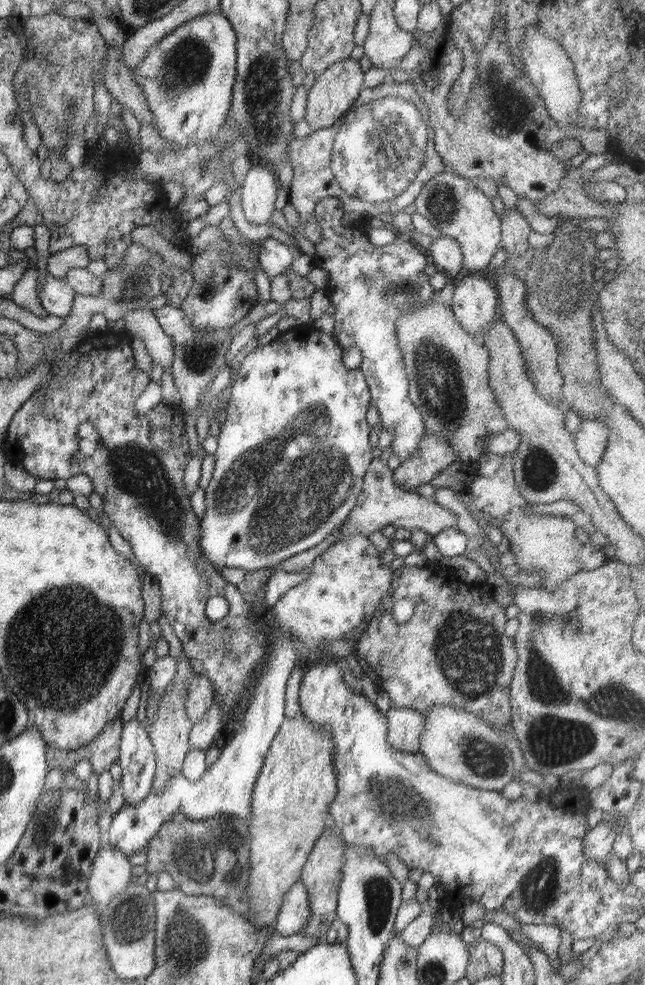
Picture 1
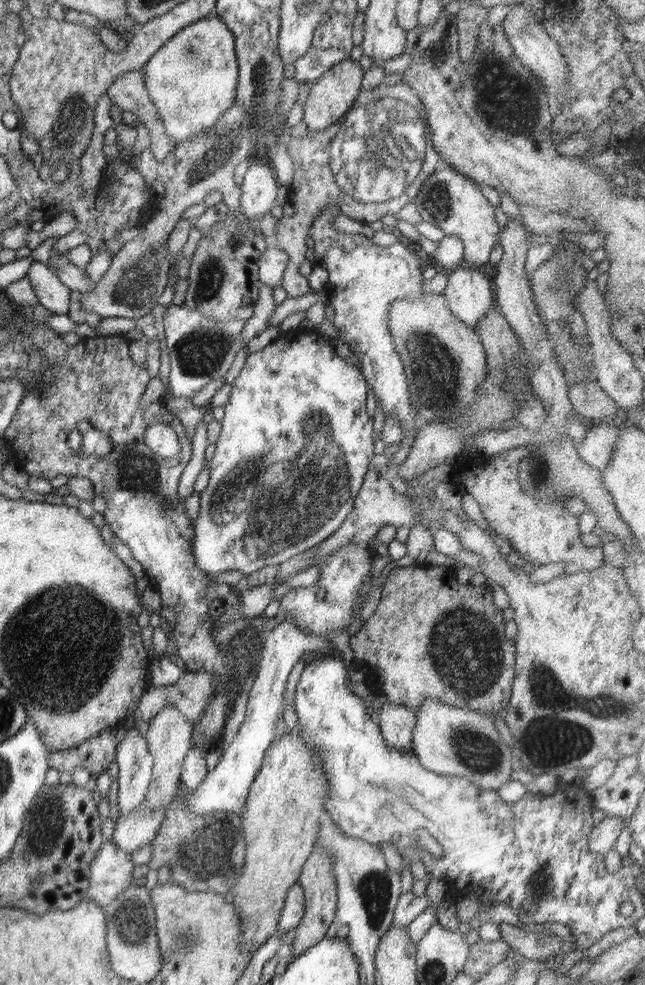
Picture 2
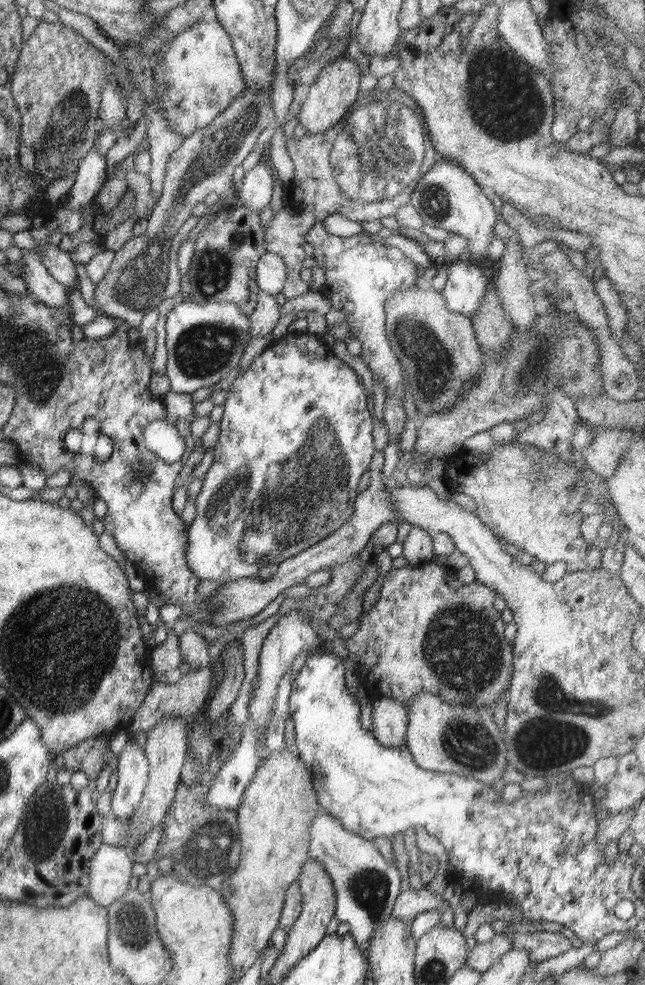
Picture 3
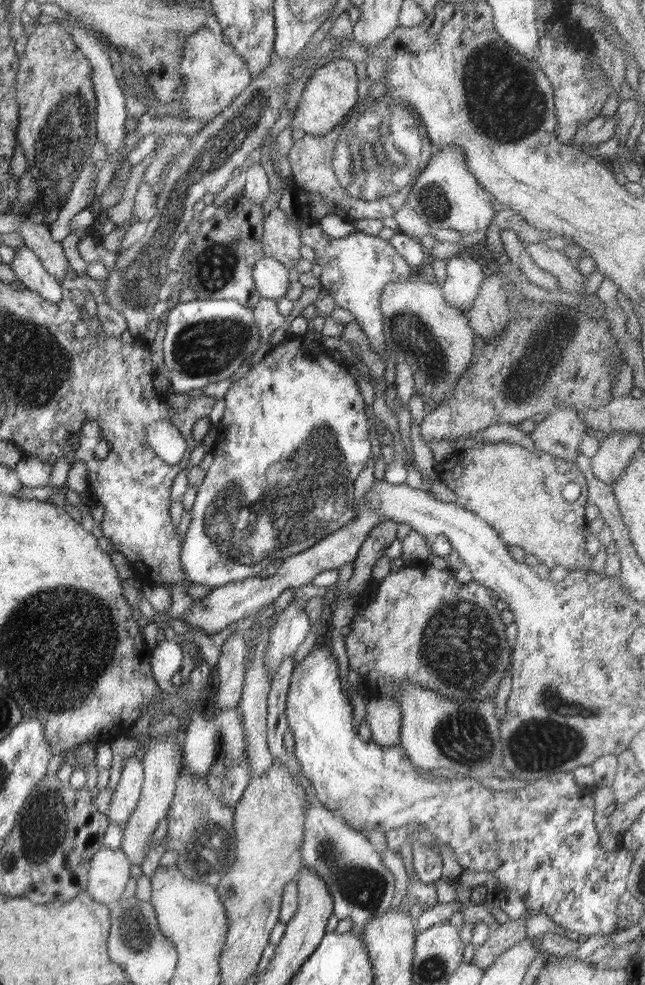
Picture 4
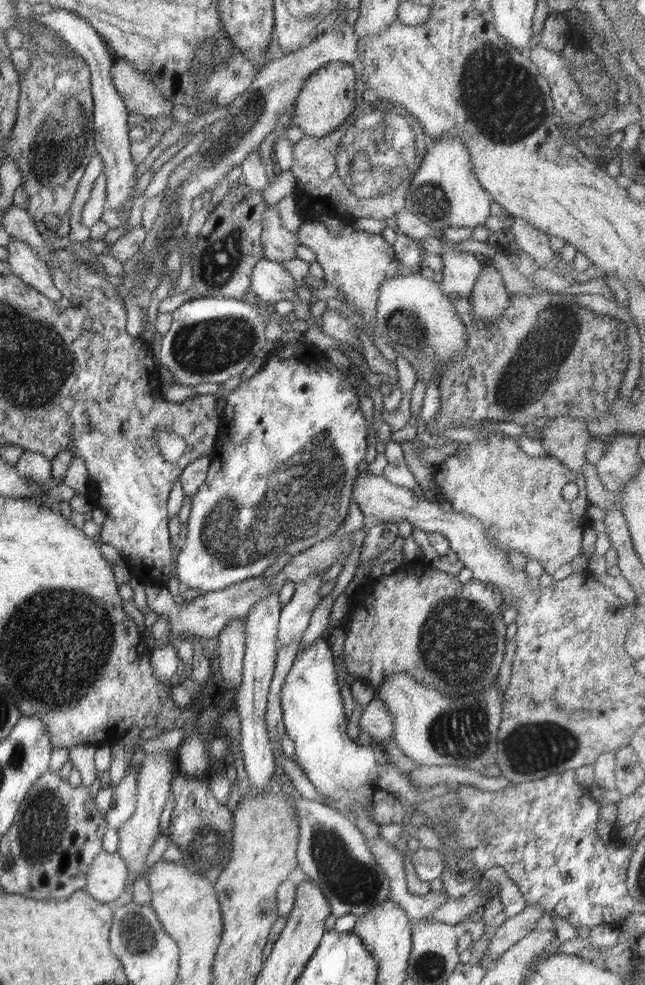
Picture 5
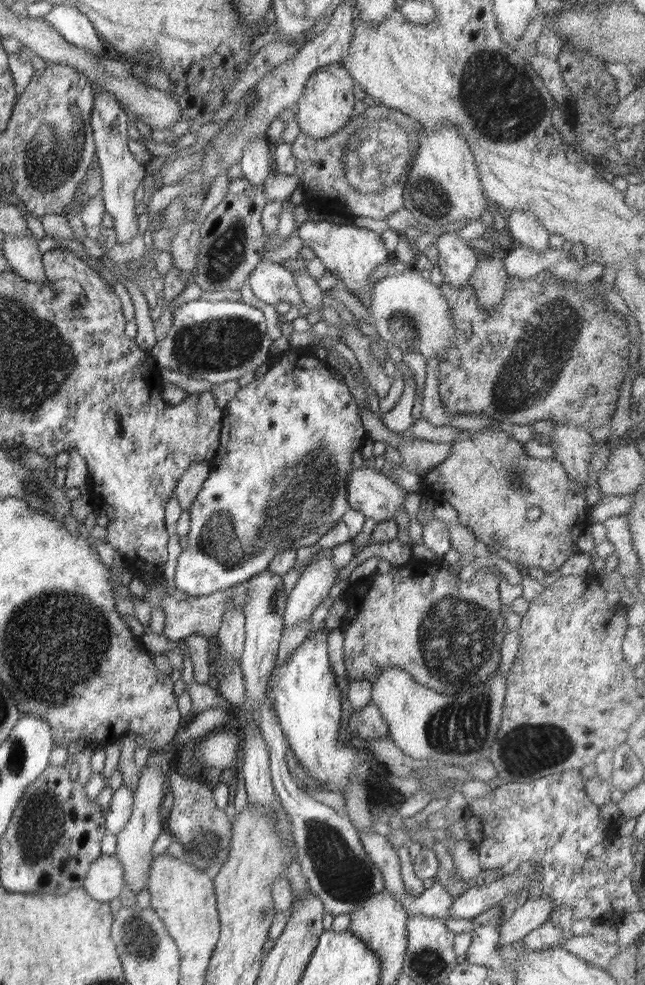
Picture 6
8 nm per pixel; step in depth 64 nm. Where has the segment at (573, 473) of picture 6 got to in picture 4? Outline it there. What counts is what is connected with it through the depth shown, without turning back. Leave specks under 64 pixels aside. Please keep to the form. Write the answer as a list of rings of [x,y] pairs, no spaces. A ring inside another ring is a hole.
[[[567,404],[556,406],[536,427],[535,432],[530,433],[530,440],[538,451],[575,463],[580,453],[580,437],[588,429],[581,414]]]

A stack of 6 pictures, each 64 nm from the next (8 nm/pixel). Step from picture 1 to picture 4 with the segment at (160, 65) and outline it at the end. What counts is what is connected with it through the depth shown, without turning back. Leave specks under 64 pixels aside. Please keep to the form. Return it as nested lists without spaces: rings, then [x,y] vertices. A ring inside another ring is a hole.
[[[200,27],[184,39],[184,57],[178,57],[178,74],[184,91],[180,95],[180,112],[186,121],[195,120],[203,126],[231,106],[234,99],[250,85],[252,74],[223,33],[215,34],[209,27]]]

